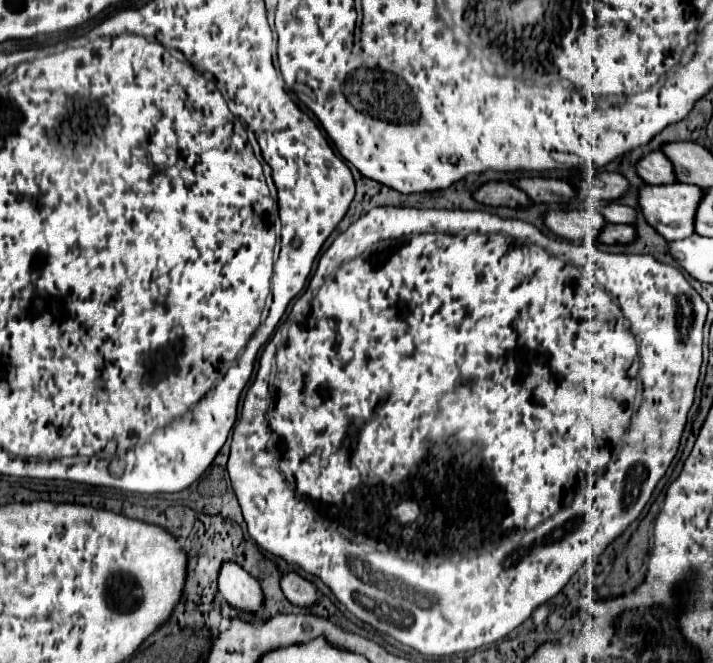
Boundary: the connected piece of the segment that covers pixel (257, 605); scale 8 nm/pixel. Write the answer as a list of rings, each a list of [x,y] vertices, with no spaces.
[[[234,562],[222,566],[218,588],[224,602],[240,612],[258,614],[264,606],[264,594],[260,582],[252,578],[244,568],[236,566]]]

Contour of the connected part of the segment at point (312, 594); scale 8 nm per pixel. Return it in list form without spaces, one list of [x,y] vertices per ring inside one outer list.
[[[286,574],[282,576],[282,592],[284,596],[294,604],[294,606],[300,606],[300,608],[310,608],[318,602],[318,592],[316,588],[300,578],[298,574]]]

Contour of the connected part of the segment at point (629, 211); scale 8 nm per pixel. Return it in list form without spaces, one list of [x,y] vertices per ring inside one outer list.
[[[608,204],[602,208],[602,216],[612,222],[612,224],[630,224],[634,226],[638,220],[638,214],[634,208],[630,206],[622,206],[622,204]]]

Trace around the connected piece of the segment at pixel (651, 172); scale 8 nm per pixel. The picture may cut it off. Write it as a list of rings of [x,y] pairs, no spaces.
[[[652,152],[652,154],[644,156],[636,164],[636,170],[638,170],[640,178],[646,184],[652,184],[652,186],[674,184],[676,182],[676,174],[674,174],[672,162],[668,160],[668,156],[664,152]]]

